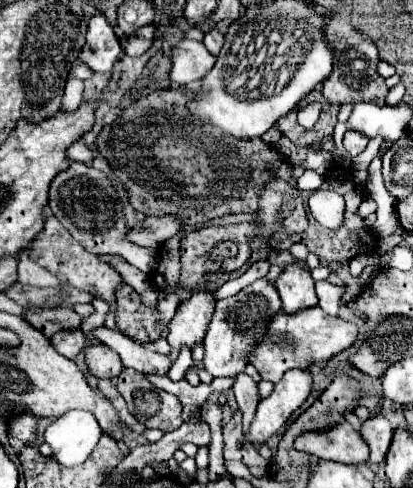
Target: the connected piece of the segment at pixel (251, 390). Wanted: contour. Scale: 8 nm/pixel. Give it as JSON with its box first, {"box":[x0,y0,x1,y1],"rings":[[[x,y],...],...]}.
{"box":[232,373,262,429],"rings":[[[246,373],[236,375],[236,383],[234,383],[232,389],[234,389],[236,401],[238,401],[238,409],[244,415],[244,429],[246,429],[246,427],[250,427],[250,423],[254,419],[254,411],[256,411],[262,397],[258,393],[256,383]]]}

